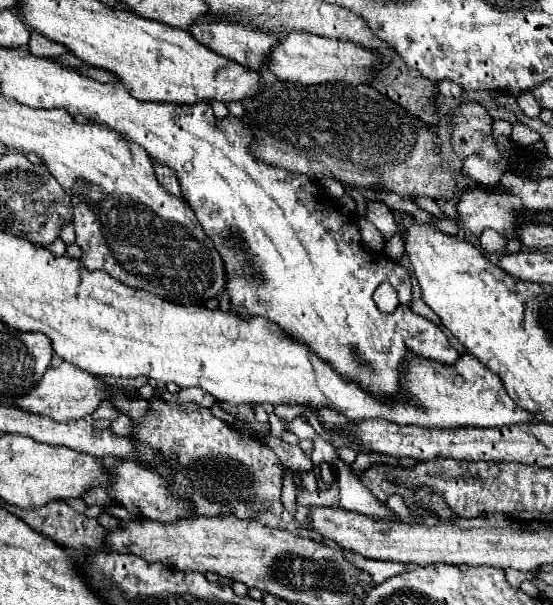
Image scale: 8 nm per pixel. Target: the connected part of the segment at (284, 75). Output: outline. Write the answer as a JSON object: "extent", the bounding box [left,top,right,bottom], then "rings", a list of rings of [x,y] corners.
{"extent":[265,31,381,85],"rings":[[[291,31],[283,37],[275,51],[271,51],[269,59],[265,59],[265,67],[273,71],[283,81],[293,81],[301,85],[317,85],[327,81],[347,81],[347,83],[369,83],[373,77],[373,67],[381,65],[377,57],[357,47],[357,43],[341,41],[341,39],[327,39],[307,31]]]}

